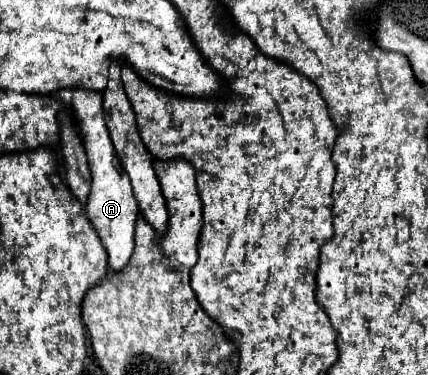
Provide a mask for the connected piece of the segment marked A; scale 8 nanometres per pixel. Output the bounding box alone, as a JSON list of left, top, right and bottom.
[72,90,138,272]

